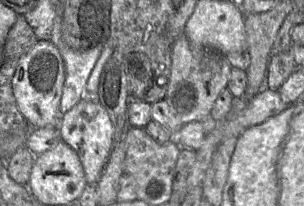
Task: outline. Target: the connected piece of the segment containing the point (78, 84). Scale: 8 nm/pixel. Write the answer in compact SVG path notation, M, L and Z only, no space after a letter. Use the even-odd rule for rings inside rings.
M57 47L65 65L65 82L60 100L60 113L70 111L82 98L90 74L101 54L102 47L78 51Z

